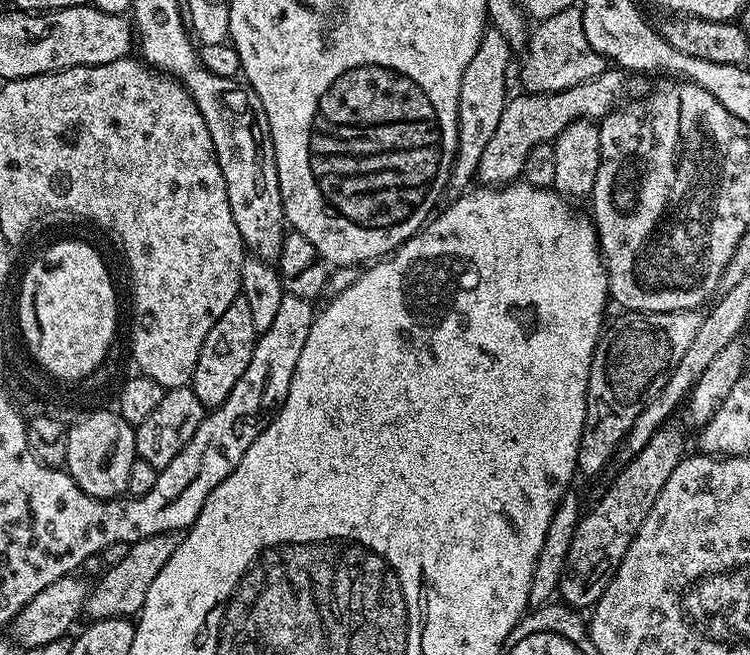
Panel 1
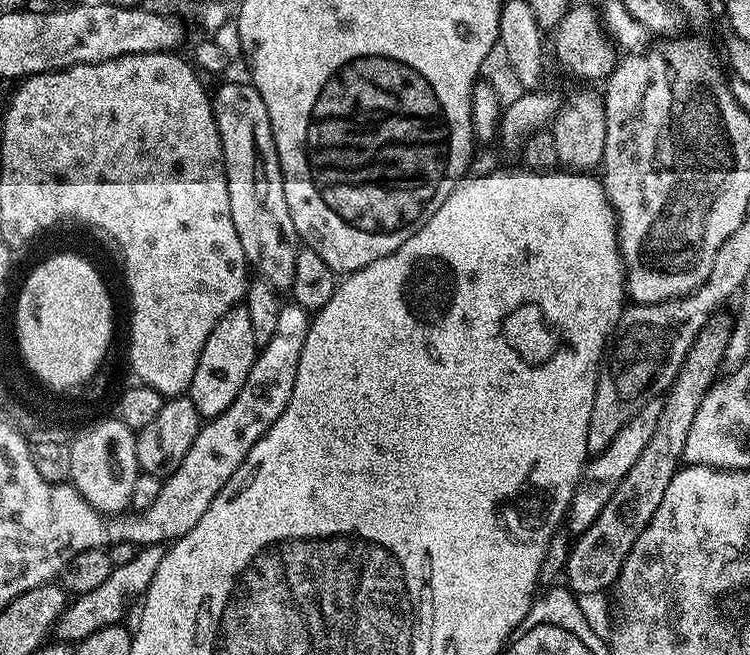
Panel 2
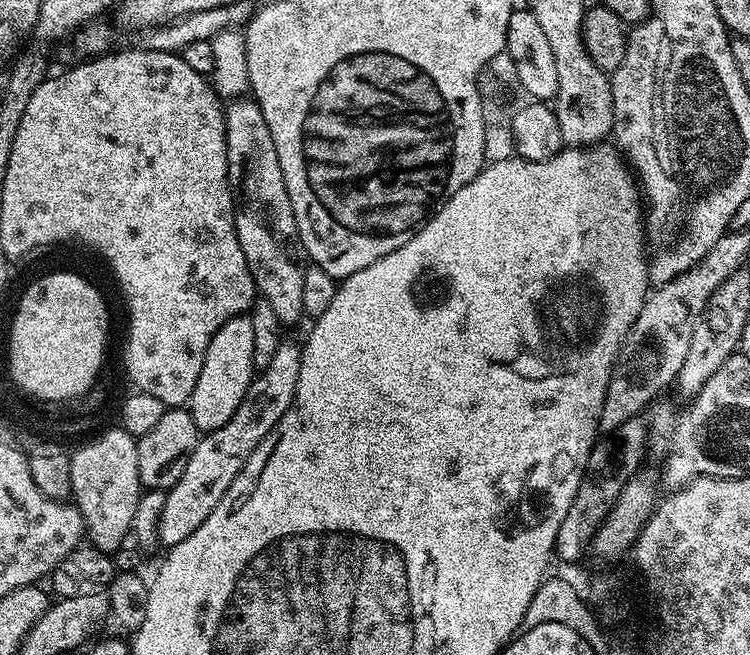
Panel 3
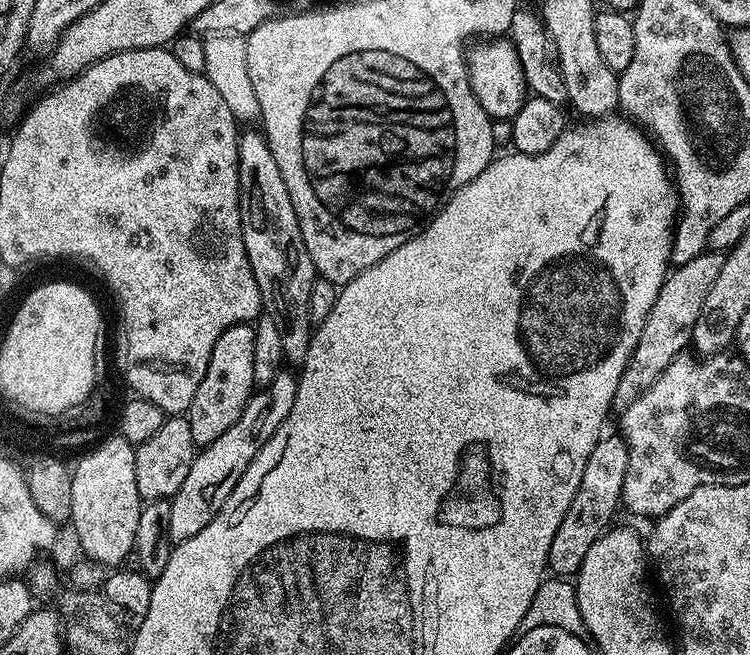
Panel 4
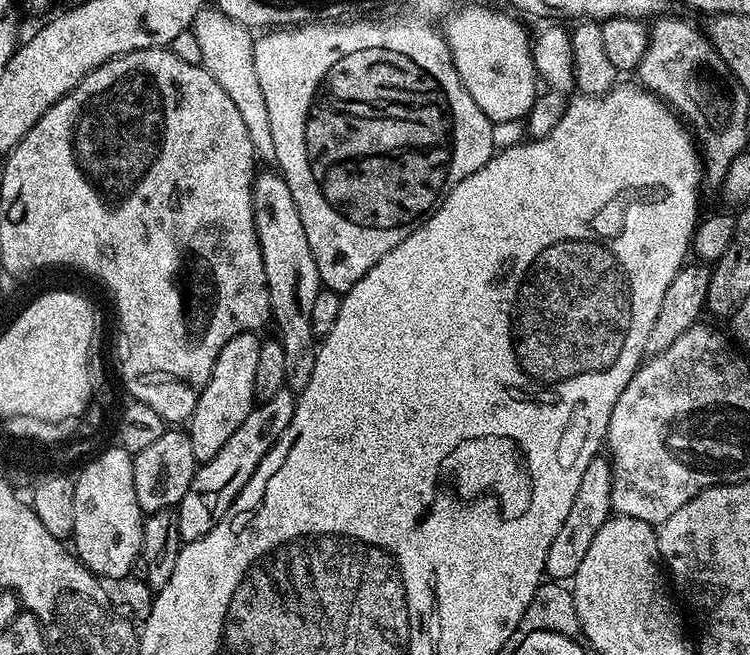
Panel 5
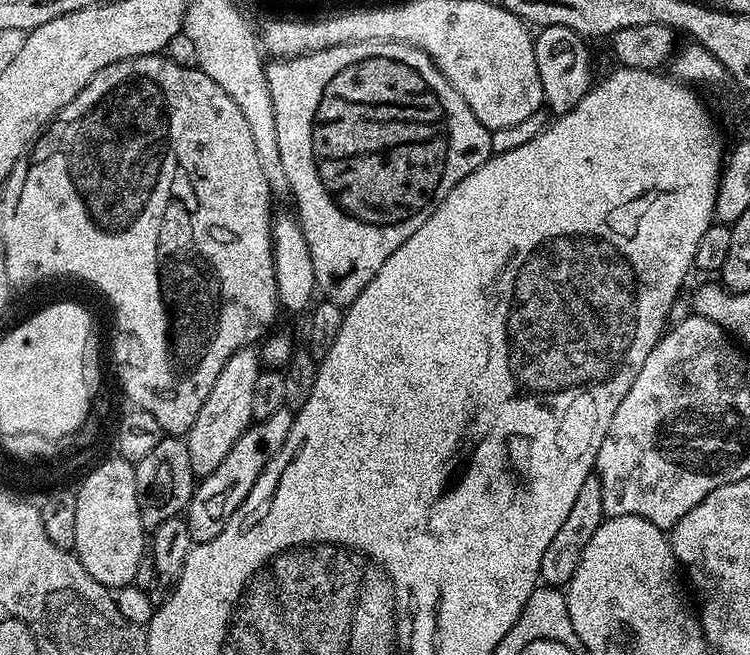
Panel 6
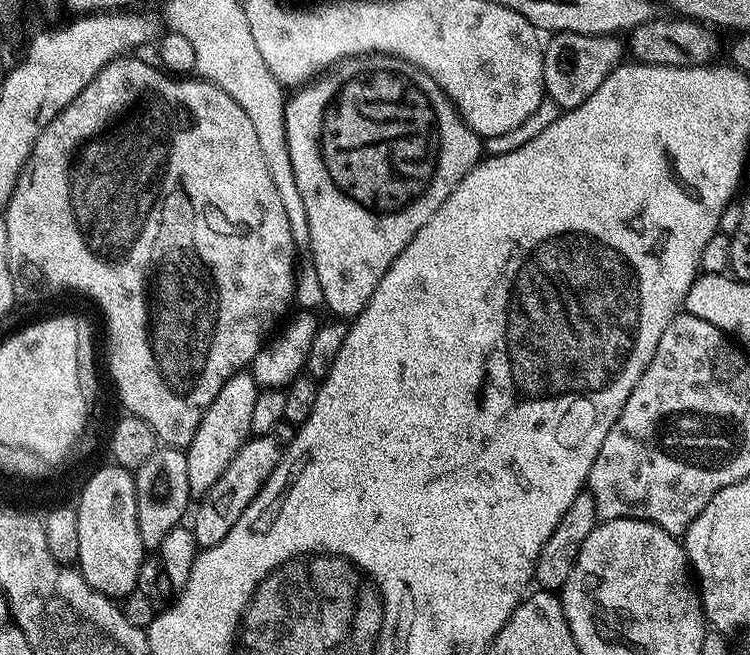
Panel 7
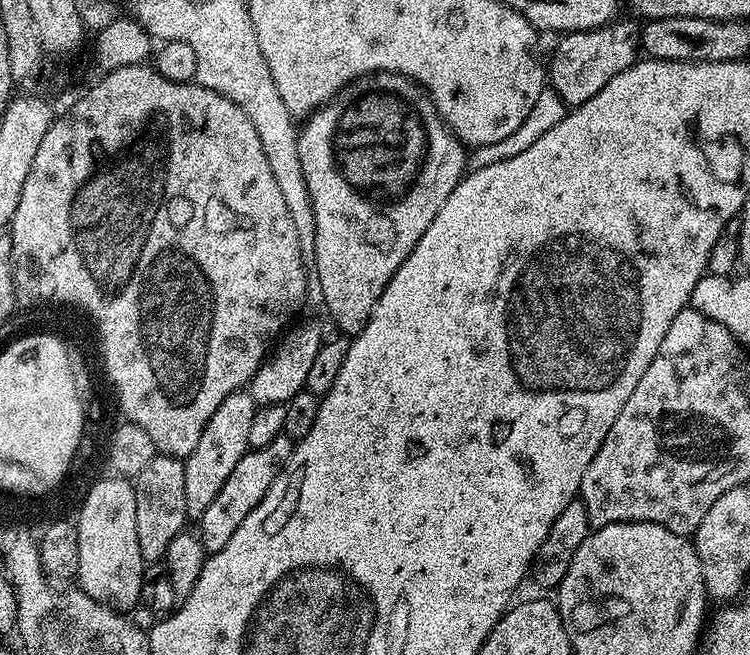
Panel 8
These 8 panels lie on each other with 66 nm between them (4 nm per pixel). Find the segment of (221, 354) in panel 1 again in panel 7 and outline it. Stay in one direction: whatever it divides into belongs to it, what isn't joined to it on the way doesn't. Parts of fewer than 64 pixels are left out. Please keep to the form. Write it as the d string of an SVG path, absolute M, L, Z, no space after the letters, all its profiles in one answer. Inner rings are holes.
M251 371L235 372L218 390L218 398L210 402L206 414L202 414L202 422L198 430L194 430L194 438L186 449L186 478L190 481L193 497L199 498L208 493L210 486L222 478L226 466L234 462L234 454L242 450L242 446L252 436L252 416L254 398L258 389Z

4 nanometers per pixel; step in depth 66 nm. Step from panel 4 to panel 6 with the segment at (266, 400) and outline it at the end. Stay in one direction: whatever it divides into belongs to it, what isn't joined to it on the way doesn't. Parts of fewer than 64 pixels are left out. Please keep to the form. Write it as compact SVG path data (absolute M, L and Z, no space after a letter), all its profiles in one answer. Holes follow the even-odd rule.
M282 407L274 410L274 414L270 414L265 420L253 422L244 431L242 438L234 442L230 454L226 454L226 459L218 465L218 470L214 470L214 474L203 477L192 489L192 497L186 509L186 519L190 538L195 543L210 542L210 538L218 538L218 534L222 534L234 510L238 510L246 494L254 490L254 482L258 482L258 474L262 474L270 458L274 458L274 454L282 450L282 442L286 442L286 434L290 434L293 415L291 409Z

